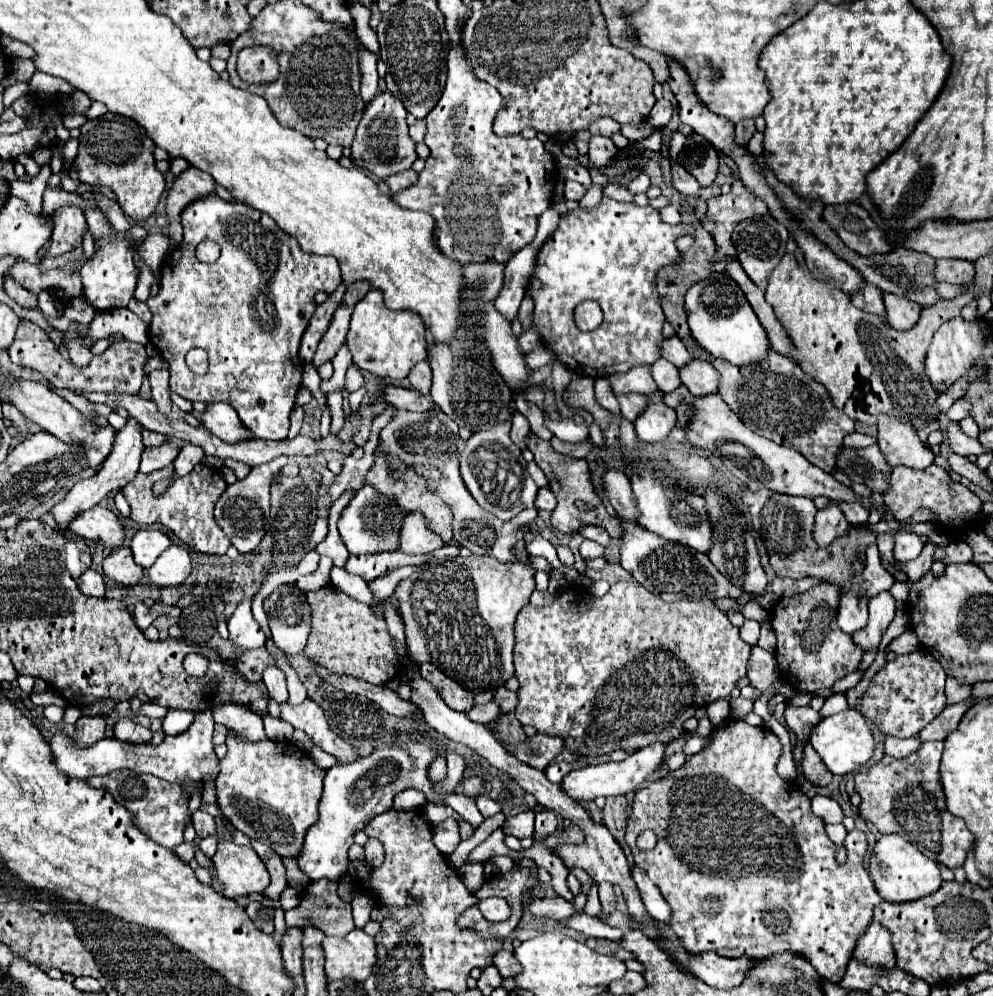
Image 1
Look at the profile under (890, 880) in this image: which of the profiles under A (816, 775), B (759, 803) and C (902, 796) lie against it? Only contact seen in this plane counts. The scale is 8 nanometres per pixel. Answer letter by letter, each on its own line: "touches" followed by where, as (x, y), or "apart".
A: apart
B: touches (873, 884)
C: touches (913, 845)

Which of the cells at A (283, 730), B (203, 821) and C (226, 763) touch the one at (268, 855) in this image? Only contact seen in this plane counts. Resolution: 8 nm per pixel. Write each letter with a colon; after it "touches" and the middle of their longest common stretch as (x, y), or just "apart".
A: apart
B: apart
C: touches (267, 845)

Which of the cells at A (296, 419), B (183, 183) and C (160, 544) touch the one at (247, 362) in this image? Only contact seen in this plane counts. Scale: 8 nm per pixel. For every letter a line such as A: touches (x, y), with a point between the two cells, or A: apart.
A: touches (290, 421)
B: touches (186, 208)
C: apart

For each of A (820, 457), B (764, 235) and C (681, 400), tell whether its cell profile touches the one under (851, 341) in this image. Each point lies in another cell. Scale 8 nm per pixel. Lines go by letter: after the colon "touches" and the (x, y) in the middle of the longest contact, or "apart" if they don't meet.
A: touches (826, 390)
B: touches (771, 270)
C: apart

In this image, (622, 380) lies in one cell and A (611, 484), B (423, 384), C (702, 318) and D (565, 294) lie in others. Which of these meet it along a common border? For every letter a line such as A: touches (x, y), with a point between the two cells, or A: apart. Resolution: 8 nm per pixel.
A: apart
B: apart
C: apart
D: touches (629, 369)

